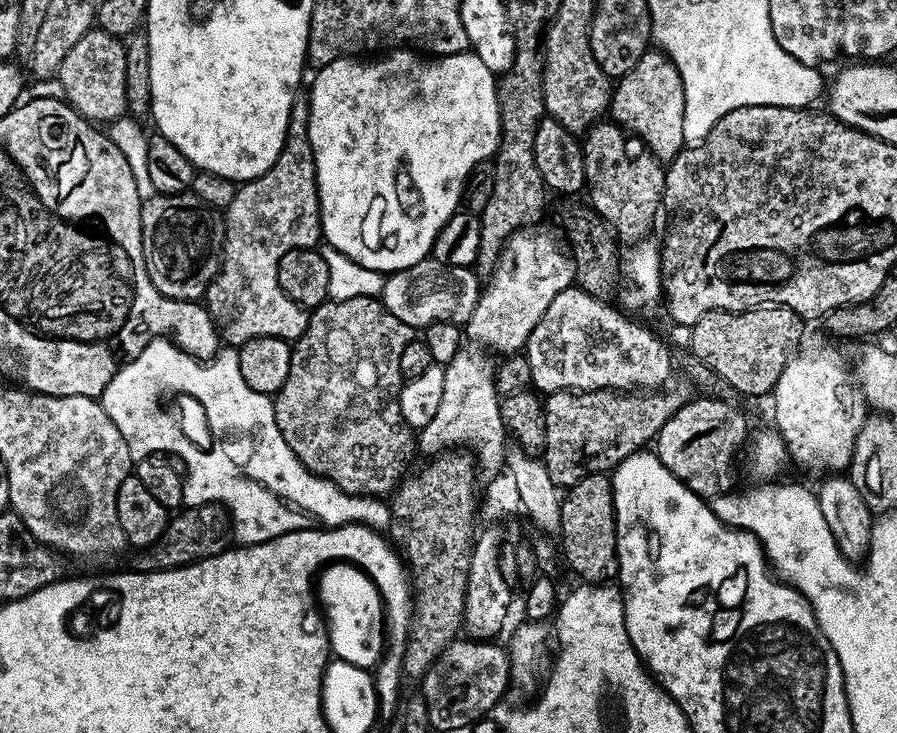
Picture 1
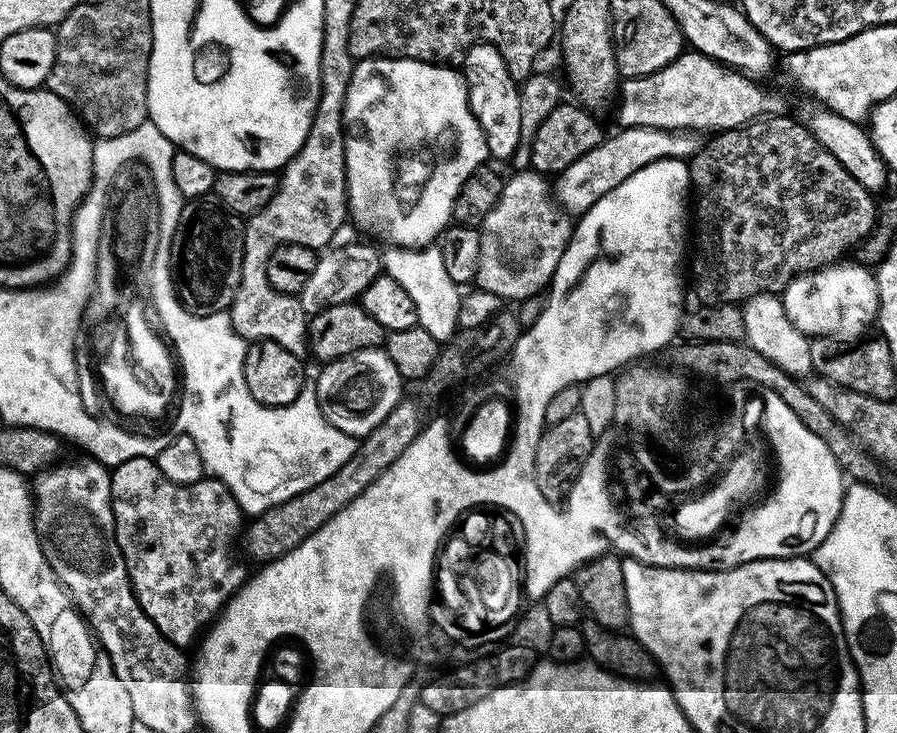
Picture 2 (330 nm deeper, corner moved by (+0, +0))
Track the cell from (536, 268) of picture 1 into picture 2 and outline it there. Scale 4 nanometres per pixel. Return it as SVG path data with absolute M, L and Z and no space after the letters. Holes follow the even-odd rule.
M620 128L616 133L605 135L603 142L598 146L594 146L594 150L590 150L590 154L582 154L582 158L578 158L578 162L574 162L570 166L566 166L564 172L559 173L554 180L554 199L565 212L569 214L583 214L588 208L594 206L603 195L610 190L614 190L616 186L630 178L635 171L641 170L644 166L649 166L652 162L658 162L659 159L680 159L691 158L700 151L702 140L695 131L687 132L671 132L670 130L662 130L661 128Z

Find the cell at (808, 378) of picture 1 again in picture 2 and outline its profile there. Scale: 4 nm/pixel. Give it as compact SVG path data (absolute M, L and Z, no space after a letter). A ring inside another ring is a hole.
M837 262L794 277L782 293L784 309L794 326L809 338L848 336L877 319L880 295L876 273L859 262Z

